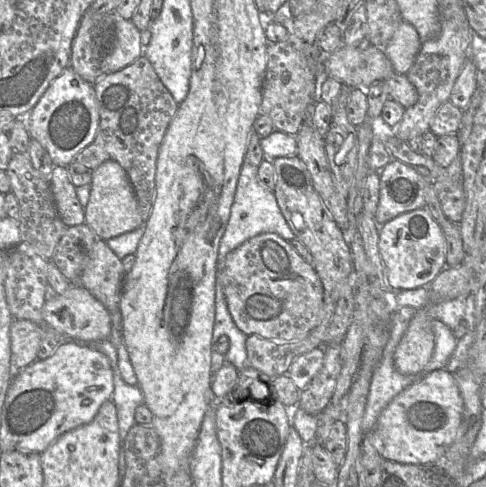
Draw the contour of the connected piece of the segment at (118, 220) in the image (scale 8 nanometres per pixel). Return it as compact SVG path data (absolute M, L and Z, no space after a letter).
M108 160L92 171L89 201L84 208L85 223L96 236L104 241L133 231L145 224L137 206L137 199L123 167L116 161Z

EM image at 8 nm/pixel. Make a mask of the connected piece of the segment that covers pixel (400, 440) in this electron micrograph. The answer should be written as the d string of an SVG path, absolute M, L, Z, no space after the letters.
M432 371L400 392L381 412L373 431L373 445L383 459L401 464L433 465L454 442L463 418L463 398L451 372Z

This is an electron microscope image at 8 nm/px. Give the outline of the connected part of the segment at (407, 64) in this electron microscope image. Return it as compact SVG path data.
M403 21L395 31L384 53L392 63L397 74L406 75L420 52L423 42L416 29Z

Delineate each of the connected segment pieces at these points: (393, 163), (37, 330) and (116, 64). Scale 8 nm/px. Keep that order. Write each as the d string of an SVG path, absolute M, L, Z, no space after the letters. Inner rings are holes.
M393 159L379 171L379 201L375 220L382 225L393 218L426 206L427 179L410 165Z
M15 320L10 328L12 365L20 371L37 360L40 343L46 325L38 325L30 320Z
M117 18L111 50L102 61L105 74L117 72L143 55L141 32L131 20Z

